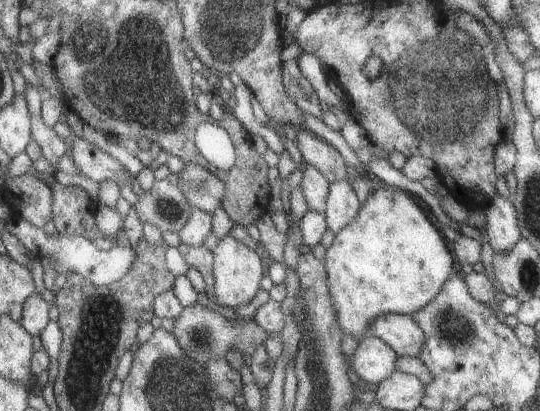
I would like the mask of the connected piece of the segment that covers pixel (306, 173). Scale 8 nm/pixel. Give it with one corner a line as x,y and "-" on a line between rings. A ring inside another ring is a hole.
311,165
302,166
301,171
302,178
298,186
307,210
323,212
330,182

